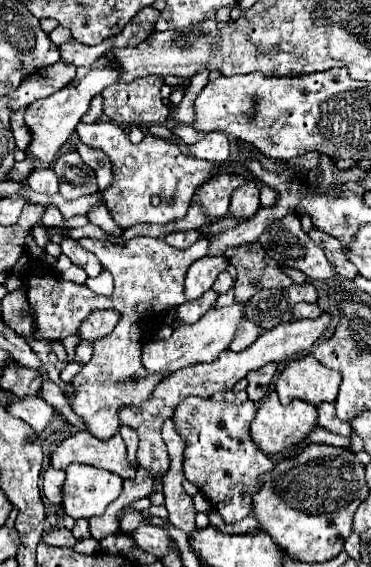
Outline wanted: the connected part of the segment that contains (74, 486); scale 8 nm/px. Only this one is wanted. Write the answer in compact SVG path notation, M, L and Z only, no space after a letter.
M70 464L62 486L64 510L72 518L100 516L110 502L122 492L122 478L100 468Z

